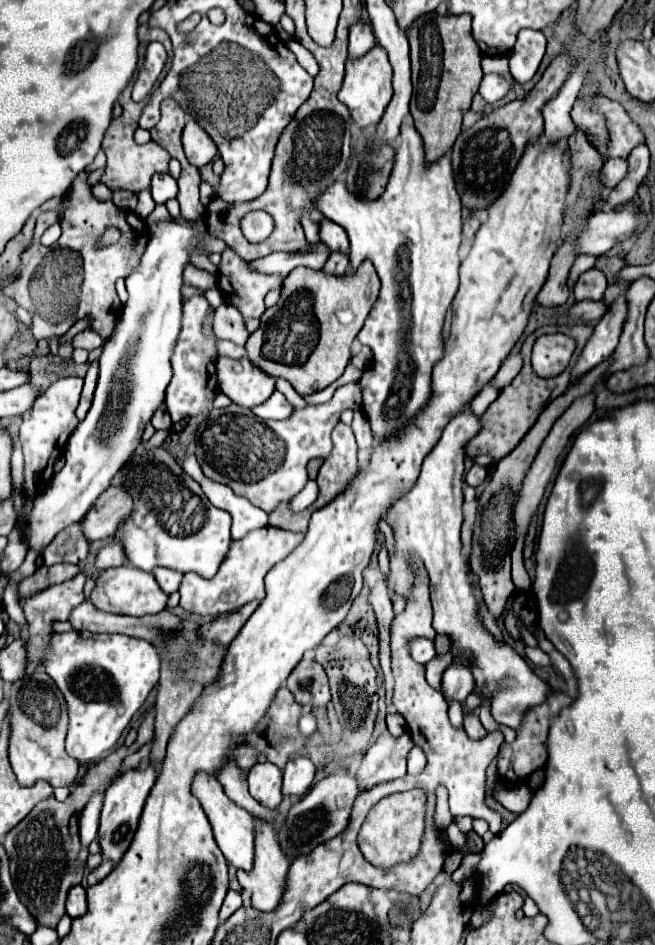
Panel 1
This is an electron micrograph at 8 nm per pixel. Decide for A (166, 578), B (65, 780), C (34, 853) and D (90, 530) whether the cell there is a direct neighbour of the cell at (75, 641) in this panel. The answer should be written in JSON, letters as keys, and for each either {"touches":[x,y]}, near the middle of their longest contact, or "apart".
{"A":"apart","B":{"touches":[68,713]},"C":{"touches":[101,758]},"D":"apart"}

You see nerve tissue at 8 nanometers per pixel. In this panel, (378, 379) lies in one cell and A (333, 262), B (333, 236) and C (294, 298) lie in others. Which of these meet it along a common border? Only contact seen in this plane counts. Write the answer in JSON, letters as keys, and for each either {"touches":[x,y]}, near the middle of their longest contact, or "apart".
{"A":{"touches":[348,263]},"B":{"touches":[342,228]},"C":{"touches":[378,293]}}

